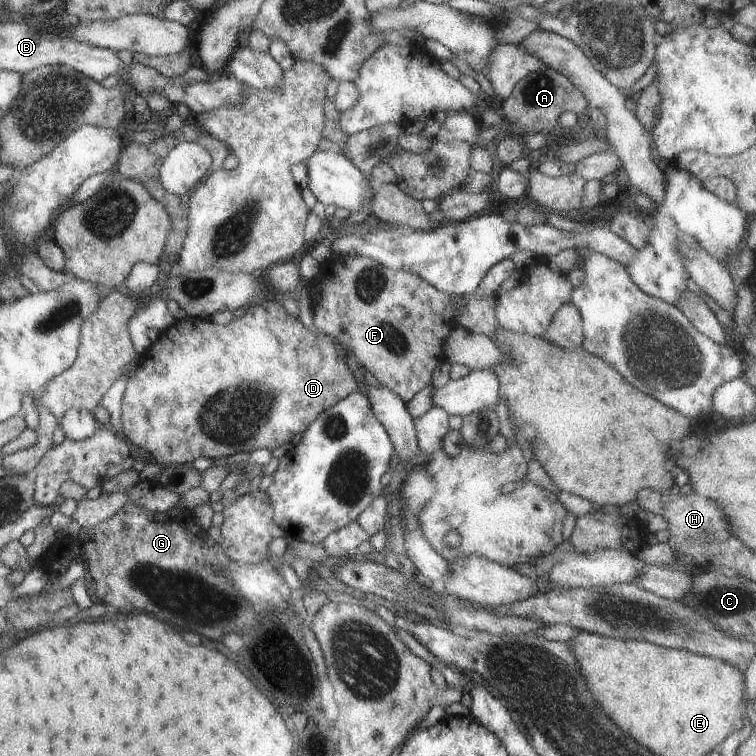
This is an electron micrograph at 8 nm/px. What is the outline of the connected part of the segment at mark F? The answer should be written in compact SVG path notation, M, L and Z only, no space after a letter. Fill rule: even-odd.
M346 257L333 266L319 265L317 273L307 290L311 298L313 326L345 346L380 386L397 394L404 403L430 384L435 366L443 361L443 340L447 338L455 322L471 334L485 335L490 339L495 328L499 327L494 314L495 296L475 298L471 292L467 296L459 296L462 304L457 305L451 300L454 296L429 286L414 274L405 270L389 270L371 258Z

